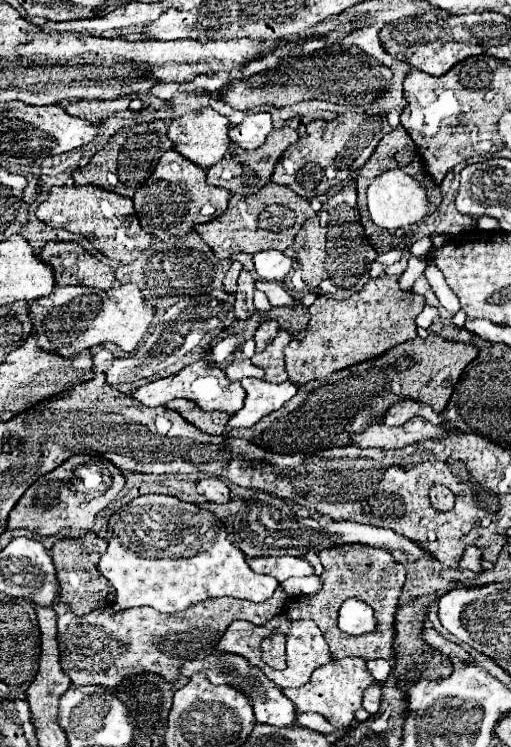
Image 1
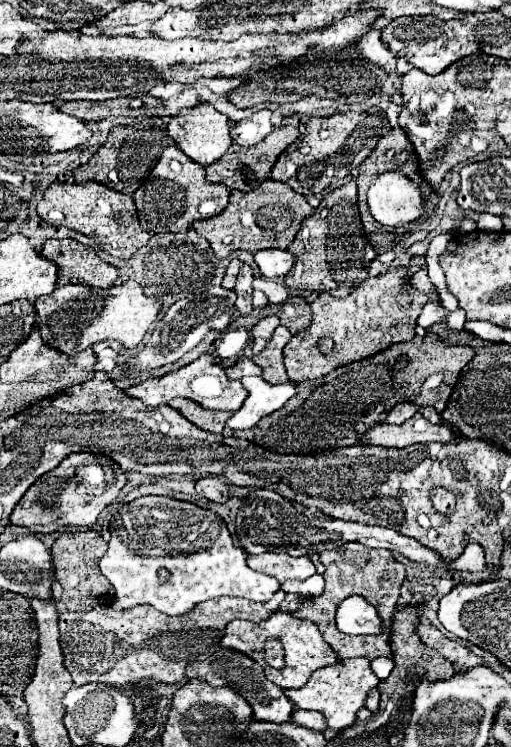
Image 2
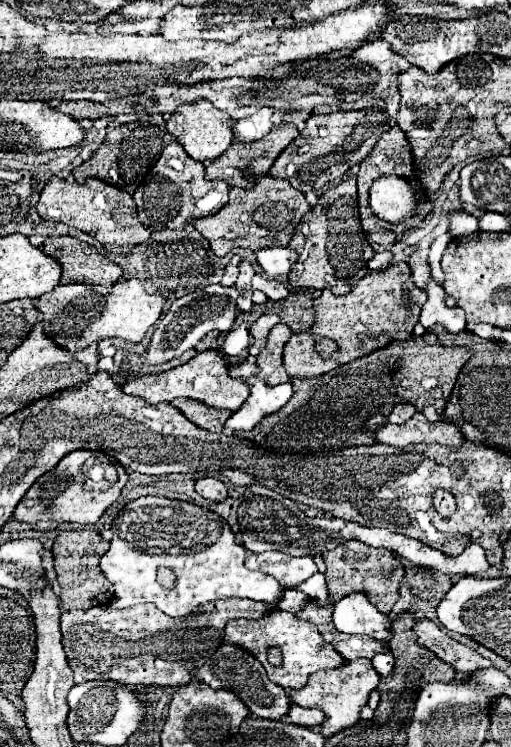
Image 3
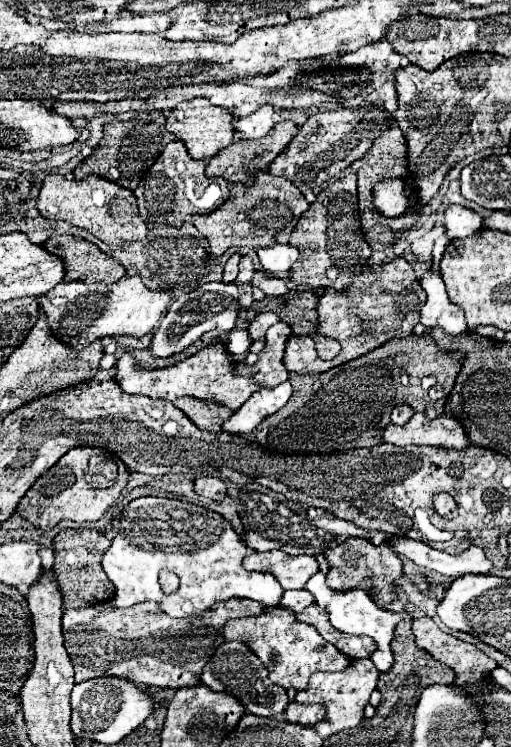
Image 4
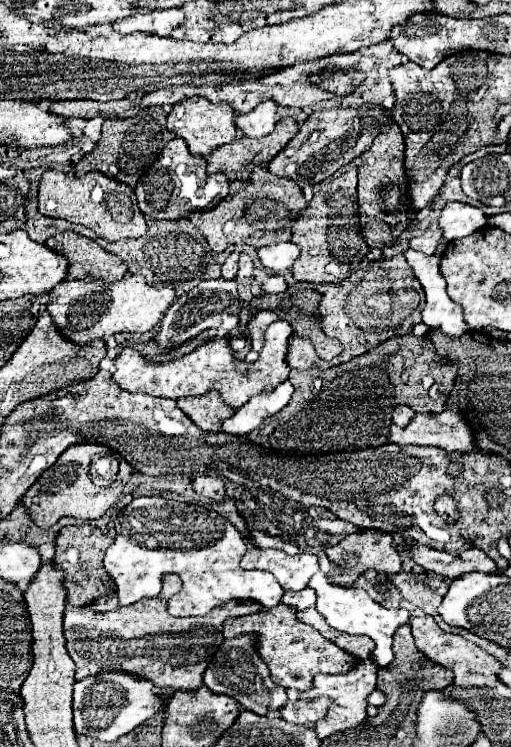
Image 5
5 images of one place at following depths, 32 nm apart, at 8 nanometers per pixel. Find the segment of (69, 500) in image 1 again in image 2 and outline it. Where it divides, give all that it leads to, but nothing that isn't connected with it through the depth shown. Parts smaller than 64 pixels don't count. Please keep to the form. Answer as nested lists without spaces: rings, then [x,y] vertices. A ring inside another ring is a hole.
[[[86,452],[70,454],[62,464],[40,476],[28,492],[20,498],[10,514],[10,524],[26,526],[34,534],[58,532],[62,526],[92,528],[98,514],[112,504],[126,484],[126,474],[106,456],[92,456]],[[78,470],[78,476],[76,476]]]

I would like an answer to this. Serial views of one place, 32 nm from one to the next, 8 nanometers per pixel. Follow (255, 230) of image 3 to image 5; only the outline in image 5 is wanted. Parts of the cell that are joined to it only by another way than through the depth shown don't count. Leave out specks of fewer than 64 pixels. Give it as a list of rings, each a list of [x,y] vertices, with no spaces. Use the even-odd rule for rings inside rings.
[[[254,168],[252,180],[232,182],[230,196],[226,200],[222,200],[214,210],[192,212],[190,222],[204,234],[212,252],[224,252],[230,244],[250,244],[254,248],[262,248],[274,242],[288,242],[292,224],[306,206],[308,202],[304,200],[298,184],[270,174],[268,168]]]

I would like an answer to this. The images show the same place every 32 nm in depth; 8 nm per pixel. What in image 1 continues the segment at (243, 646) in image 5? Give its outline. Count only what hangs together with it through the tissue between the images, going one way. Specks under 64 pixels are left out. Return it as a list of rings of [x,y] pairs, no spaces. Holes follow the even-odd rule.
[[[214,652],[214,654],[206,656],[204,660],[186,660],[182,664],[182,668],[180,668],[180,674],[188,676],[188,678],[198,674],[198,672],[204,672],[212,684],[228,684],[228,686],[234,686],[234,688],[242,690],[250,698],[250,702],[254,706],[256,720],[260,724],[272,724],[272,726],[278,726],[278,728],[292,728],[292,726],[296,726],[296,708],[294,708],[294,704],[280,692],[278,686],[274,686],[264,676],[264,672],[260,672],[260,668],[250,666],[246,658],[236,656],[236,654]]]

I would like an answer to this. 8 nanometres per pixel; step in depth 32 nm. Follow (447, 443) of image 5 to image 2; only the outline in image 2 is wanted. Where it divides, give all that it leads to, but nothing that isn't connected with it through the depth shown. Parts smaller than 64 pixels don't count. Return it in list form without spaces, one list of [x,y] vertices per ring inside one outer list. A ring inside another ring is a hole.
[[[416,414],[400,426],[376,424],[370,428],[360,444],[362,446],[384,446],[384,448],[406,448],[416,442],[450,442],[454,438],[454,428],[444,424],[432,424],[424,416]]]

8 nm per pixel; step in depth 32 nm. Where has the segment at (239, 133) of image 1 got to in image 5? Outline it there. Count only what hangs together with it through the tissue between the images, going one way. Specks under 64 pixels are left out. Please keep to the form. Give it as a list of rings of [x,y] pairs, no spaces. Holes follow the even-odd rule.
[[[272,100],[258,104],[252,112],[236,116],[234,124],[244,132],[246,138],[262,138],[274,130],[274,114],[276,114],[276,104]]]

